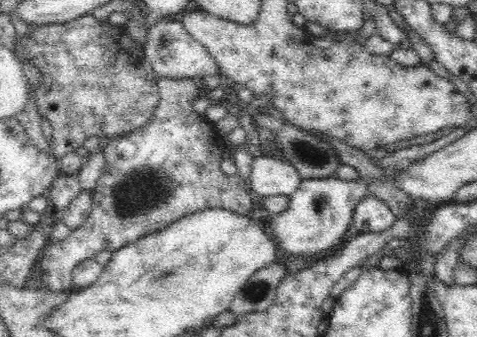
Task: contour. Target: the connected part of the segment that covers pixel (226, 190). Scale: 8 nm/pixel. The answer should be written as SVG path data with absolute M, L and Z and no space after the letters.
M162 77L158 81L158 92L159 101L157 107L155 108L152 118L144 126L141 126L140 129L134 130L128 135L119 136L118 138L105 141L98 150L100 154L104 154L107 166L105 172L102 174L102 177L98 180L96 187L91 191L93 199L92 211L88 214L88 218L86 218L84 226L80 226L80 228L76 230L71 230L71 233L64 240L58 241L57 243L48 243L45 247L39 258L40 272L42 272L42 276L38 278L38 286L40 286L38 290L46 293L50 292L50 294L56 295L65 292L72 292L75 290L72 278L73 271L77 268L80 262L84 262L88 259L94 259L96 254L98 254L98 252L102 252L102 250L108 250L114 253L116 250L121 249L122 246L126 246L131 242L136 242L136 240L140 237L145 237L146 235L158 232L159 230L166 229L170 226L170 223L177 222L182 218L191 216L192 214L201 212L202 210L218 208L221 210L233 211L234 214L238 215L251 215L252 198L250 197L251 190L248 186L248 180L242 179L239 175L228 177L222 173L220 166L224 158L226 158L224 155L224 138L216 133L213 123L206 118L205 114L200 114L192 109L191 102L205 93L204 87L198 80L191 78L178 77L175 79L172 77Z

